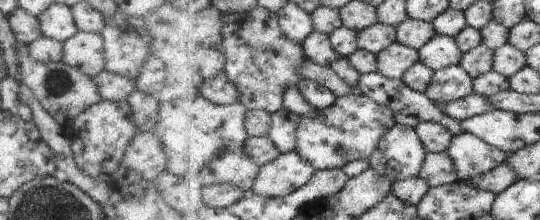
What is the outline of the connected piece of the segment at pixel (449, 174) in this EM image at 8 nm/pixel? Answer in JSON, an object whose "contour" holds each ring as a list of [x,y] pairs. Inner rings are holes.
{"contour":[[[429,152],[420,176],[430,187],[452,185],[460,181],[457,165],[448,152]]]}

